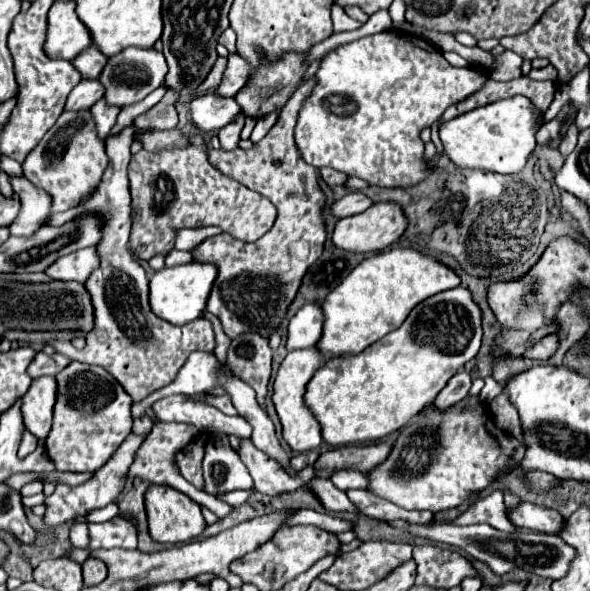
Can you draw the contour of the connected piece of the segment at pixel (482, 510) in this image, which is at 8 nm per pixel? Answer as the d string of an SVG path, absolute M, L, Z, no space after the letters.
M493 492L489 498L479 500L475 506L471 506L467 512L457 516L455 520L449 520L445 524L457 524L457 526L467 526L467 524L489 524L493 528L513 532L513 524L509 522L503 506L503 494Z

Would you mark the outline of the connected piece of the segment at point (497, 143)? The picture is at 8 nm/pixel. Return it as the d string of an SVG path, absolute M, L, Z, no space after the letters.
M513 96L507 100L497 100L493 104L469 110L457 118L451 118L441 124L439 138L443 152L461 168L481 168L499 174L519 172L529 154L535 148L535 124L539 122L535 106L523 98Z

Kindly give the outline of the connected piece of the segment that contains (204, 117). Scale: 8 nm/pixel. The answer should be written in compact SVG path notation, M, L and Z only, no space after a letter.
M215 92L193 98L189 106L189 118L201 132L219 130L229 124L237 112L241 112L241 106L235 102L235 98L223 98Z

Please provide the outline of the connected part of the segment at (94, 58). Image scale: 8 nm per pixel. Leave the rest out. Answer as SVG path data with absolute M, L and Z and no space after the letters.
M95 46L85 48L77 58L71 60L71 64L77 68L77 72L81 74L83 80L99 78L99 74L101 74L105 62L107 62L107 58L105 58Z

